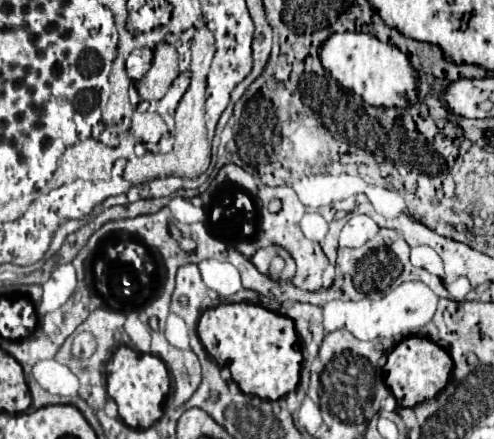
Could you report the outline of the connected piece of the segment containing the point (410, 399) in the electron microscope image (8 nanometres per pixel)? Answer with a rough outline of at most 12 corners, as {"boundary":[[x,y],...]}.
{"boundary":[[402,340],[382,368],[402,408],[434,398],[452,370],[444,348]]}

